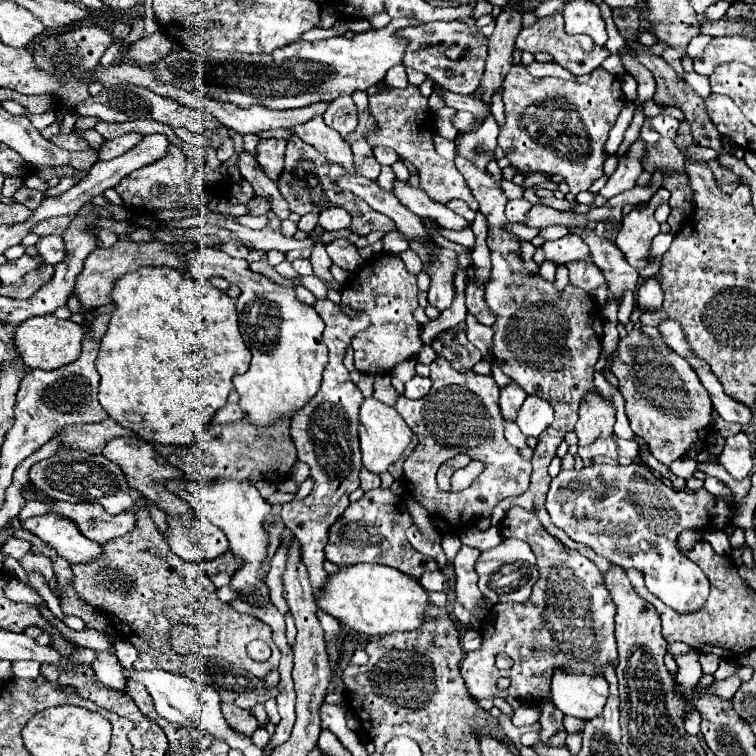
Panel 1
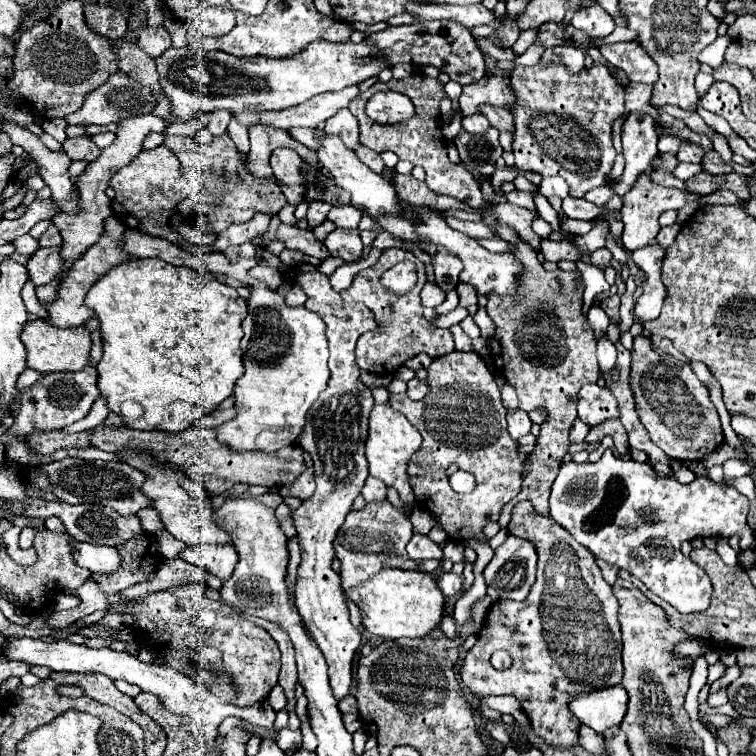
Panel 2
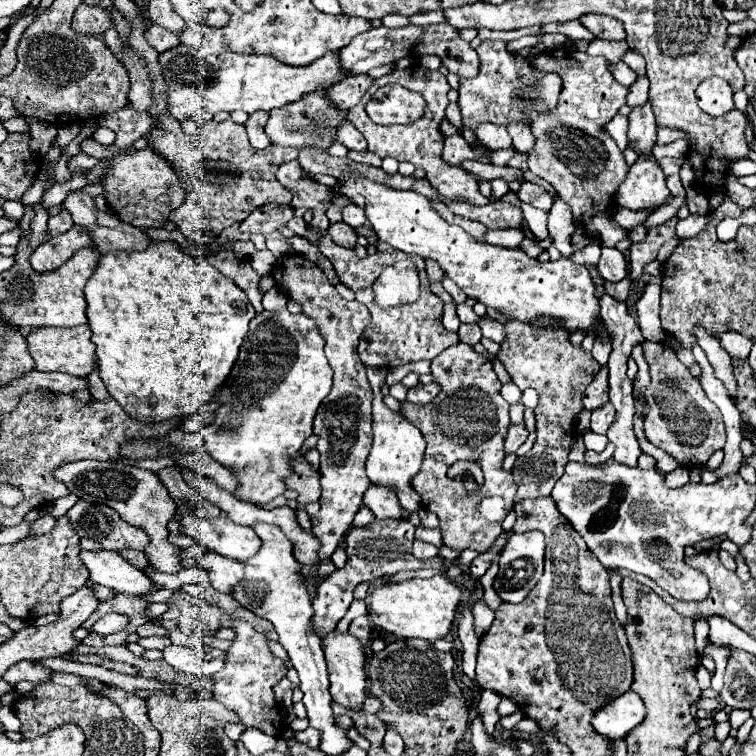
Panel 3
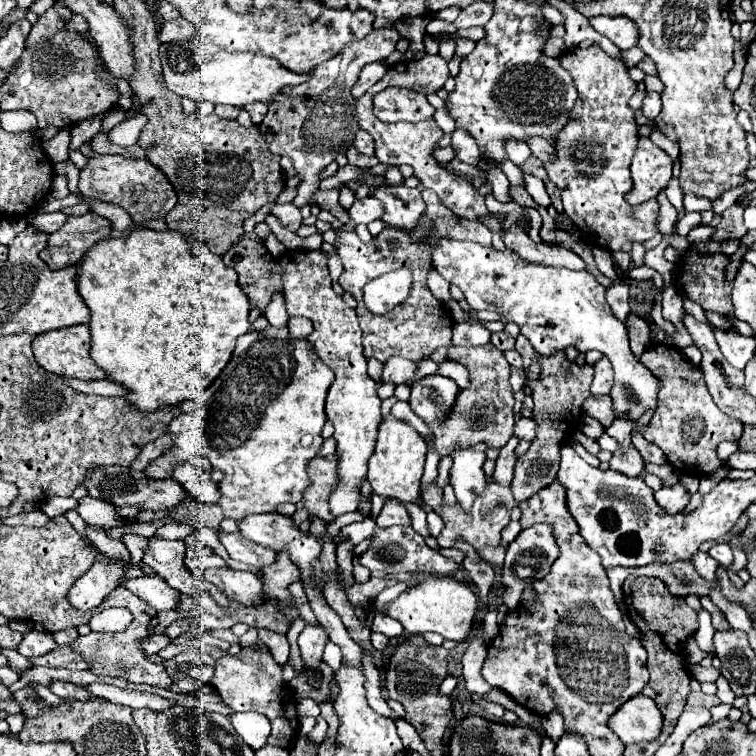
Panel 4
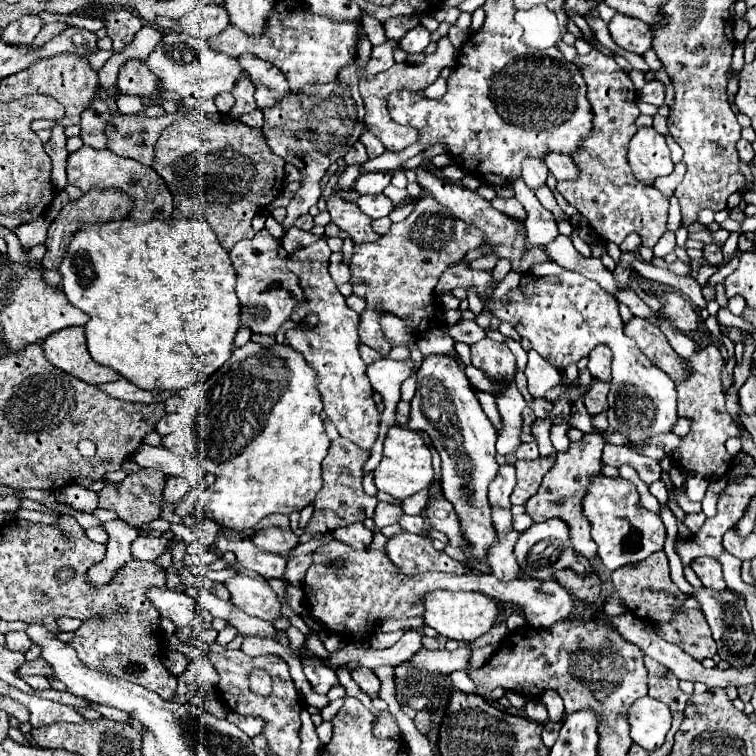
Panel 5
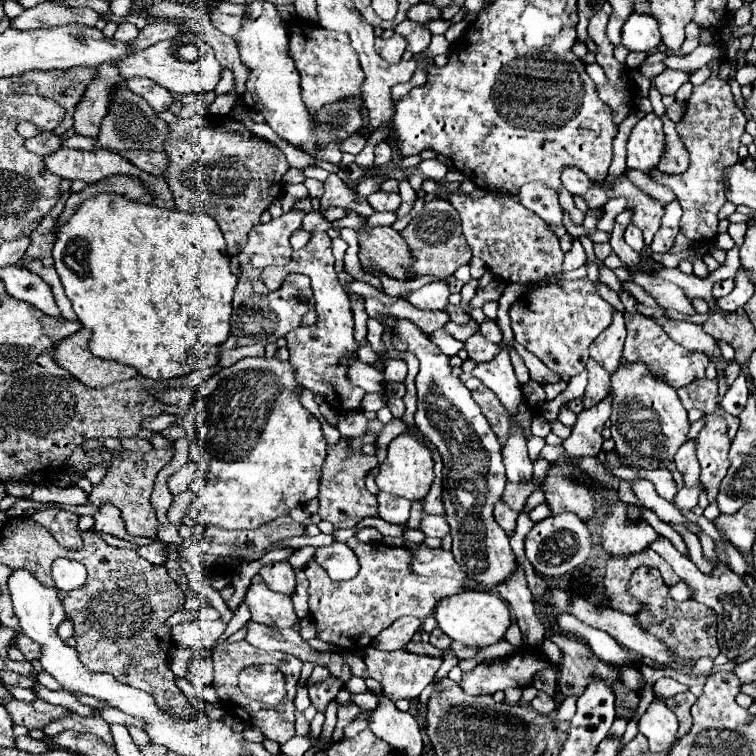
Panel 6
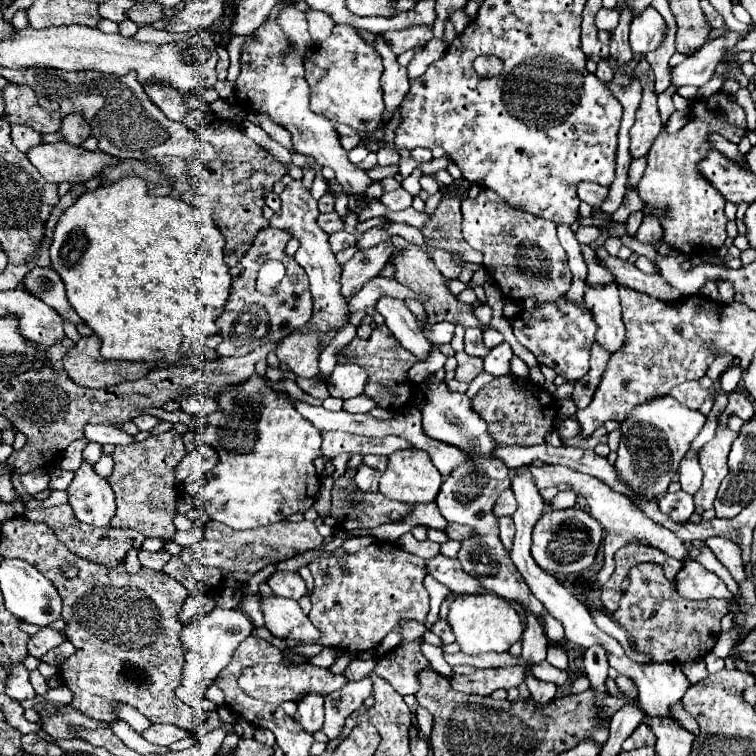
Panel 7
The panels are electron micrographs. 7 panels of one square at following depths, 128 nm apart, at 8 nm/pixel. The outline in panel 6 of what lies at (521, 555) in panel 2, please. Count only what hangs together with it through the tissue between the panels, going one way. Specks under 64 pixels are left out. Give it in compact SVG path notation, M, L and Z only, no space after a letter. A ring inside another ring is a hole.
M562 512L556 516L544 518L542 522L536 524L536 528L532 528L532 532L528 534L528 540L524 542L528 560L532 562L536 572L540 572L546 578L562 576L574 570L576 566L584 564L592 554L592 546L594 546L594 540L588 524L580 520L574 512Z

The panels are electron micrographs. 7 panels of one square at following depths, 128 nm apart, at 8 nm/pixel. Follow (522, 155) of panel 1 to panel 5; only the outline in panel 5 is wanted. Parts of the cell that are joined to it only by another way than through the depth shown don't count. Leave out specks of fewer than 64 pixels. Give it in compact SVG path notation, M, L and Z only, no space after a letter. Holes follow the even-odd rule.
M596 46L588 56L576 58L574 64L582 68L588 86L588 100L594 110L594 130L584 142L582 152L574 156L580 168L580 180L576 180L576 184L558 182L556 188L572 206L578 208L580 214L588 218L592 230L600 238L620 244L630 232L638 232L642 236L642 244L654 248L666 232L668 198L654 186L636 180L628 168L628 140L634 136L634 120L640 116L636 88L628 74Z

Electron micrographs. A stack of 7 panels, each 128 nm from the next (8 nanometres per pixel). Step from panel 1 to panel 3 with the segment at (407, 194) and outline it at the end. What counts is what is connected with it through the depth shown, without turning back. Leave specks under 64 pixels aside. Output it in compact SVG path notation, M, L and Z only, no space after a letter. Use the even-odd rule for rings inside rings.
M504 228L504 230L488 230L486 242L494 244L494 246L502 246L502 248L520 248L524 240L522 230L518 228Z

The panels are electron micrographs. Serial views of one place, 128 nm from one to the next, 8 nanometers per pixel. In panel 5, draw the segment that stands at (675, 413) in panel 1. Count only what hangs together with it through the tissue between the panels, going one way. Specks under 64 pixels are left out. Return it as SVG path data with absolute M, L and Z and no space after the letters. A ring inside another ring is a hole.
M708 344L704 350L690 358L692 376L684 384L676 384L678 390L678 416L692 418L692 428L680 448L674 452L674 464L694 474L702 474L706 478L722 478L730 470L732 456L726 452L724 442L732 436L740 436L736 422L730 418L724 406L724 388L720 380L720 372L724 368L724 358L714 344Z

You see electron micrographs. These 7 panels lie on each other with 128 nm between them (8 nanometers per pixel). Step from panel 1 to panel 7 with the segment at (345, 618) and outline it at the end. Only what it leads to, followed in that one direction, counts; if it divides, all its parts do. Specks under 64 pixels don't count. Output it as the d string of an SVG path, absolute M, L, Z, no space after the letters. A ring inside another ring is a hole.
M472 594L472 596L456 596L450 612L448 622L452 626L452 632L456 636L456 642L460 644L464 654L486 654L486 652L508 652L512 644L522 640L524 624L520 620L520 614L512 608L512 604L496 594Z

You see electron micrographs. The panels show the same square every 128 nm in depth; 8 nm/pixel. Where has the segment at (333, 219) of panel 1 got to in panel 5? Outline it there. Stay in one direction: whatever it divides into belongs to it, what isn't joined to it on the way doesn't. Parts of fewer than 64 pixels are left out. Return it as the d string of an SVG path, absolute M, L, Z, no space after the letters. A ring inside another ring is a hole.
M368 194L368 196L360 196L358 208L372 218L382 218L394 210L394 202L384 194L376 194L376 196Z

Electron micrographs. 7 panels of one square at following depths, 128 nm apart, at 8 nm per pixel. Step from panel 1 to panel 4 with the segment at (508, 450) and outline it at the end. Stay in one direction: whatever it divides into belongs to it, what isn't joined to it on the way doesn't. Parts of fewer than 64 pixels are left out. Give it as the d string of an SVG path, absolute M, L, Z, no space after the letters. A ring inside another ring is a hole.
M494 344L484 346L450 346L448 358L458 360L470 370L470 386L460 392L452 416L444 424L430 424L434 432L434 446L440 456L448 456L456 446L472 446L486 442L488 446L504 446L514 434L514 390L510 386L510 364L504 352ZM430 484L424 492L422 492L422 500L444 520L444 530L440 532L440 536L436 538L438 540L438 546L442 548L452 548L452 542L454 538L462 536L466 542L470 542L478 554L490 562L492 566L496 568L502 568L504 566L504 556L506 556L506 550L508 546L502 544L502 530L504 526L510 522L510 510L514 508L514 500L512 500L512 492L510 488L498 488L498 484L488 484L488 488L482 492L482 496L478 496L474 500L474 506L472 506L472 512L464 512L458 504L456 506L442 506L442 490L436 486L436 484Z

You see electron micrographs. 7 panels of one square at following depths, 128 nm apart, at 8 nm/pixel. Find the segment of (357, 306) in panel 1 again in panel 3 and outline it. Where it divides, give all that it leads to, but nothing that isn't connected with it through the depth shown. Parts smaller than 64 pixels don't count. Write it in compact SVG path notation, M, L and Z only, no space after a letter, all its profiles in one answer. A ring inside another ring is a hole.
M322 234L320 252L334 264L338 280L356 294L356 300L366 304L372 310L372 284L380 276L384 266L394 264L404 258L402 252L396 252L392 246L378 242L376 254L368 254L366 258L358 258L354 248L346 248L336 244L330 234ZM412 256L412 262L418 266L418 272L420 272L420 282L422 282L420 298L408 306L396 306L390 310L382 310L382 318L370 320L358 344L360 360L366 366L392 370L396 366L418 362L418 360L434 360L442 350L458 344L458 334L448 332L442 326L444 302L430 290L426 270L424 270L424 258Z

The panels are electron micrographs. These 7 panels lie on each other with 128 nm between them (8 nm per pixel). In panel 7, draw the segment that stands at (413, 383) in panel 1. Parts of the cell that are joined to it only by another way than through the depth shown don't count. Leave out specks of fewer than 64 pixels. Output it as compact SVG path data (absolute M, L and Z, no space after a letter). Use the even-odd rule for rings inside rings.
M382 296L374 308L384 316L386 326L392 330L392 334L396 336L396 340L400 340L404 348L418 356L418 360L424 360L428 356L432 344L426 340L422 328L416 324L414 314L406 308L402 300ZM444 382L430 384L428 392L426 392L426 400L428 400L428 404L422 408L424 432L434 440L454 444L454 446L466 450L472 458L464 466L458 466L452 470L452 474L444 480L440 494L436 498L440 514L446 520L454 520L458 524L466 524L476 530L476 536L464 540L462 548L458 552L458 560L460 560L464 572L476 576L484 584L484 588L488 588L492 594L498 594L508 602L516 602L518 606L532 612L544 624L546 636L552 642L562 642L564 640L562 624L556 618L552 618L548 614L548 610L544 608L544 604L530 592L522 574L516 570L514 562L510 560L510 554L504 552L504 546L500 544L498 520L492 516L492 508L496 504L496 498L502 494L502 490L512 486L512 478L510 478L508 468L500 460L490 458L490 452L496 444L486 434L484 420L480 420L480 416L476 416L476 412L472 412L470 398L466 394L448 392L448 386Z

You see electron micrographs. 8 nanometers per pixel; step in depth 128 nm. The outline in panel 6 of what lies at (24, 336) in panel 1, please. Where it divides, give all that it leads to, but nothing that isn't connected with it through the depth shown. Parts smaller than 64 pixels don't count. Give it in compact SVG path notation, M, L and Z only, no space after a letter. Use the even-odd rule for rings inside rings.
M80 328L76 334L72 334L68 340L62 340L54 348L54 360L62 368L66 368L78 382L86 384L88 388L104 388L114 382L138 376L136 368L132 366L94 356L88 348L88 342L88 328Z

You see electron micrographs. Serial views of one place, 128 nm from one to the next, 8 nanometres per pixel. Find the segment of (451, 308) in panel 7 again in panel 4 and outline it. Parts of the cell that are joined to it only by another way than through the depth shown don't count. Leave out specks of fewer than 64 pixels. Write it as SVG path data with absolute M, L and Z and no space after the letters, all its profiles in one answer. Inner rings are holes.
M338 188L332 190L318 190L318 196L312 198L312 202L318 202L322 208L330 210L342 224L350 224L350 216L348 210L344 210L338 202Z

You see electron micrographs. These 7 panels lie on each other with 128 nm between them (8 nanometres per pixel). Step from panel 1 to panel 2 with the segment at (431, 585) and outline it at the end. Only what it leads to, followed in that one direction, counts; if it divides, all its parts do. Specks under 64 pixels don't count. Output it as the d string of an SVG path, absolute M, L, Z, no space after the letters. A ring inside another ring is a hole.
M442 572L442 574L438 574L438 586L450 598L450 596L456 596L462 592L462 578L456 576L454 572Z

